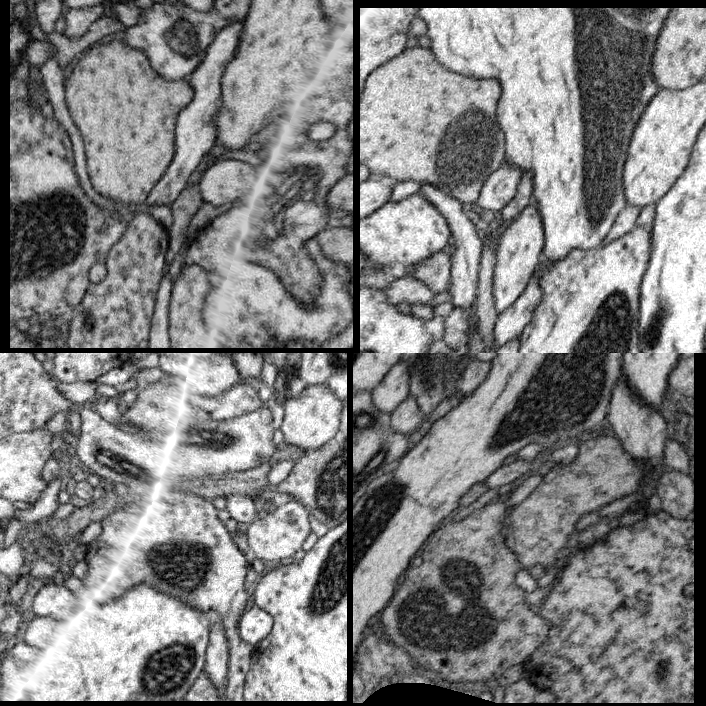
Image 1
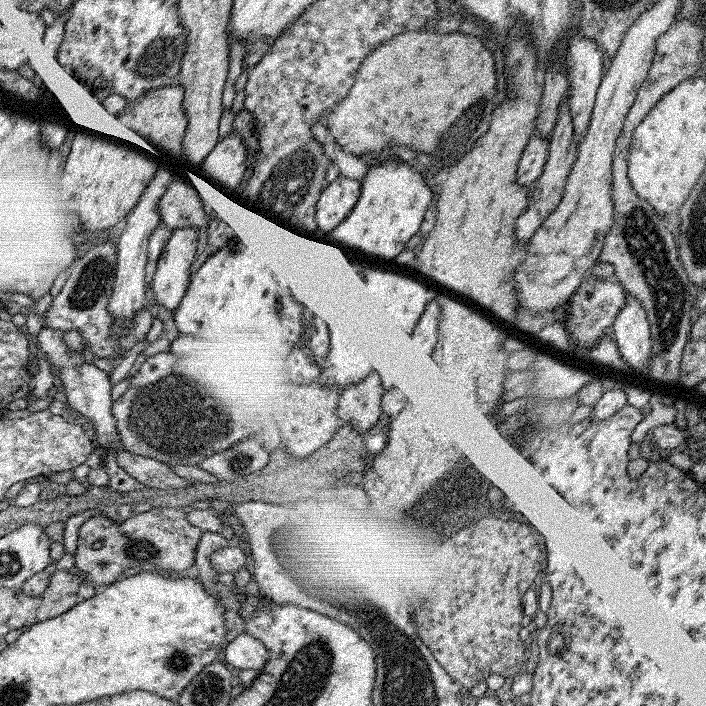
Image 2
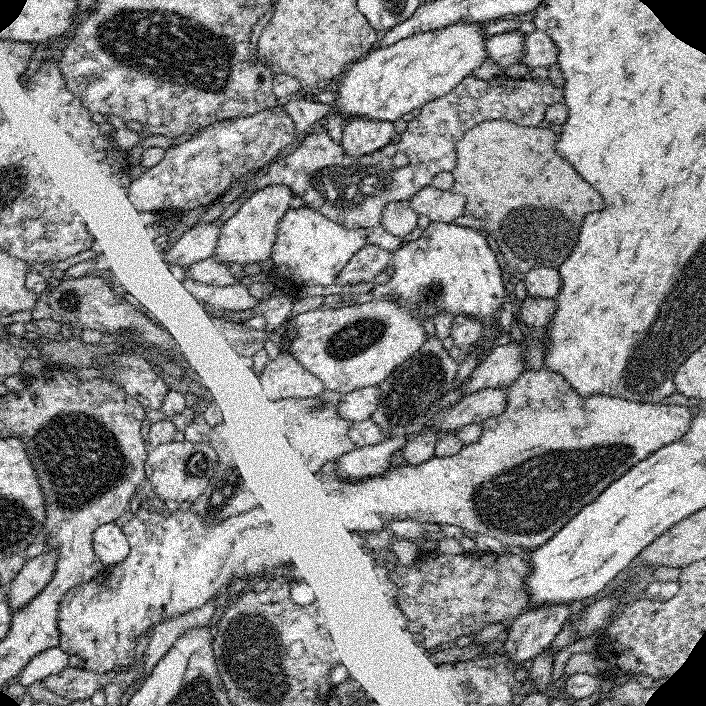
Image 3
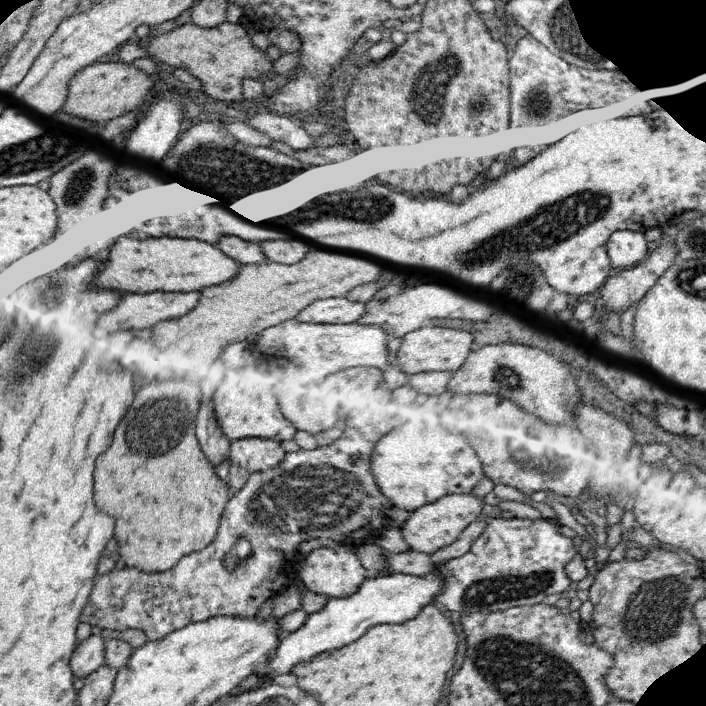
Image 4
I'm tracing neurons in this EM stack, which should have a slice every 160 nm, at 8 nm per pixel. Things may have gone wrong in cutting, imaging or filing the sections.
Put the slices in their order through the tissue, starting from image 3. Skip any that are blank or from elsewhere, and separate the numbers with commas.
3, 1, 4, 2

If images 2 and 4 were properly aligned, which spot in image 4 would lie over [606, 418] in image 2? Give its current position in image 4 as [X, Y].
[258, 120]

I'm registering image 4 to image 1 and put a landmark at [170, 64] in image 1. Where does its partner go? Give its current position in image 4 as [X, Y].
[301, 692]

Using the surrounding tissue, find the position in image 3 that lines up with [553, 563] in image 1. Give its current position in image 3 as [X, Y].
[433, 639]

